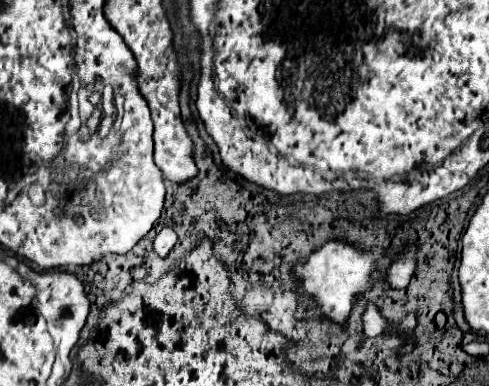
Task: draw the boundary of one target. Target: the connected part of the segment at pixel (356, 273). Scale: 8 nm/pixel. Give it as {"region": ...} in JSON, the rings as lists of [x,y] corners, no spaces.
{"region":[[[328,241],[324,247],[314,251],[304,265],[296,265],[294,271],[302,279],[298,291],[302,293],[304,299],[314,297],[320,303],[320,313],[324,317],[344,323],[352,303],[356,301],[356,295],[364,295],[364,291],[370,287],[370,273],[374,271],[374,261],[382,253],[384,253],[382,249],[358,251],[340,241]]]}

